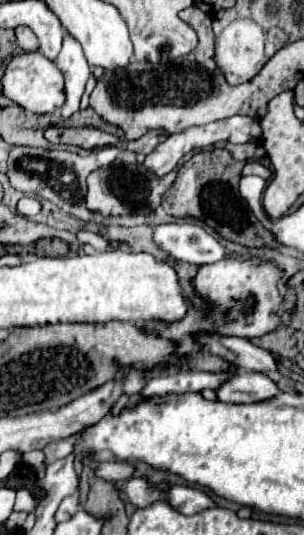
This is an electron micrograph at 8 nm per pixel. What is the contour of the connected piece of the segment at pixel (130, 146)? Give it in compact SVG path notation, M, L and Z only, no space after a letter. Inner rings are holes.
M149 130L145 136L141 136L139 140L135 142L127 142L125 148L127 150L133 150L133 152L143 152L143 154L149 154L151 150L155 150L155 146L159 142L163 142L163 138L167 138L167 132L163 130Z

